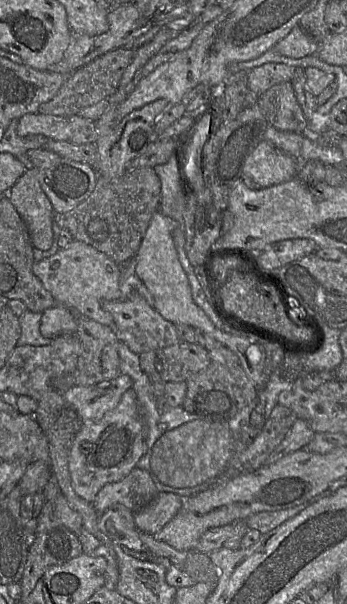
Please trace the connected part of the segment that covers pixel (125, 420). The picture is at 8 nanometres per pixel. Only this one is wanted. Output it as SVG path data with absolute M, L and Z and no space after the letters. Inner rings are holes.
M131 388L124 393L115 409L98 421L83 423L74 437L68 463L76 494L93 503L105 485L128 476L147 451L146 436L147 428L139 410L136 393Z

